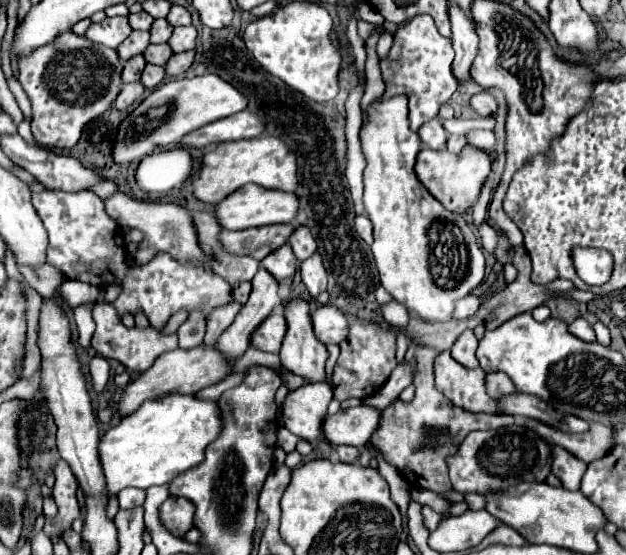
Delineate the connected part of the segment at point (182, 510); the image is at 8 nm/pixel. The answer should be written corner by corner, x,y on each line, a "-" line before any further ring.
169,497
159,507
159,519
163,527
177,539
183,539
185,533
193,529
193,517
195,517
195,505
185,497

